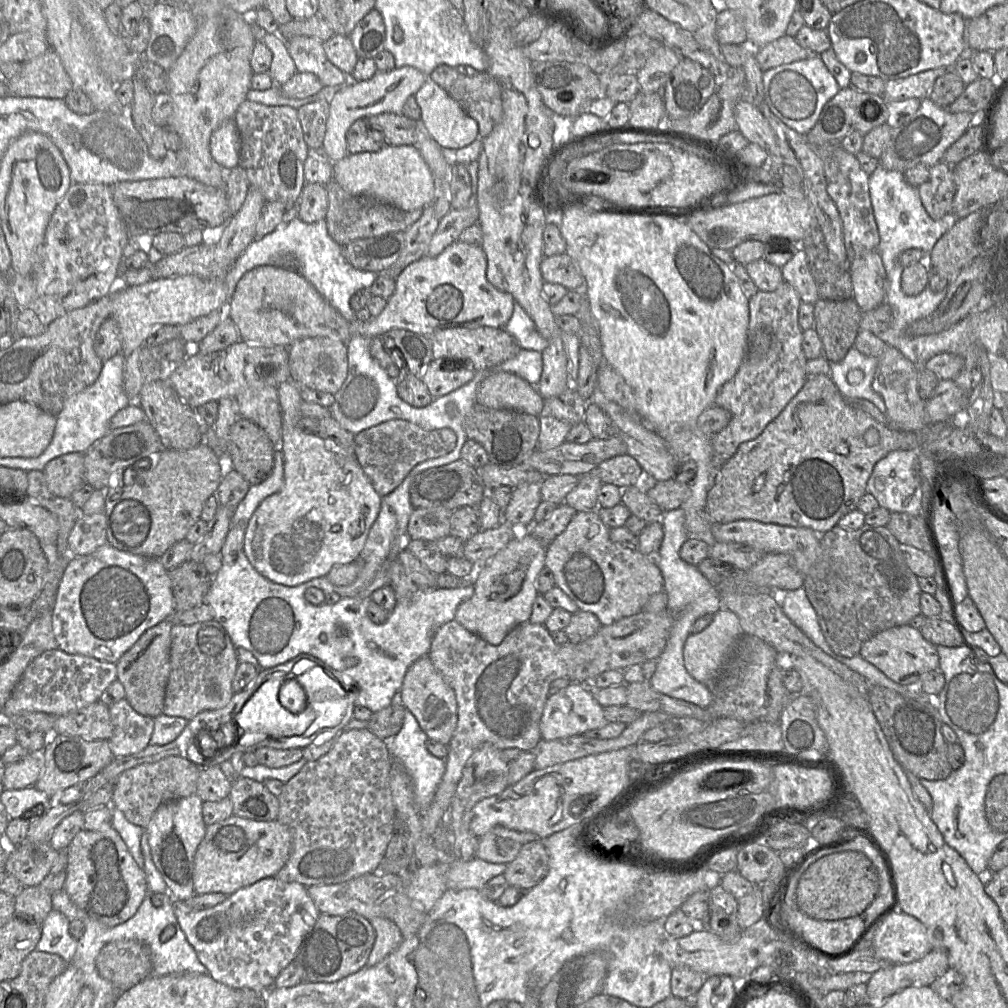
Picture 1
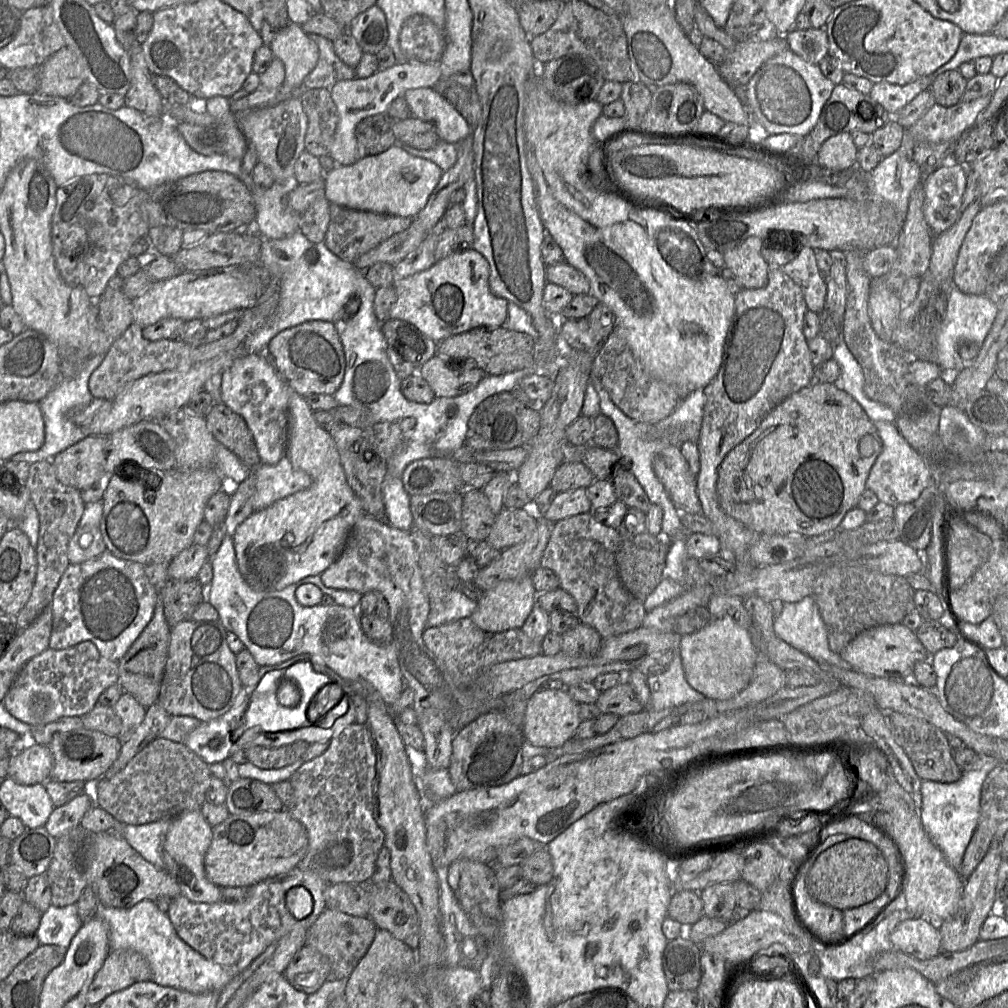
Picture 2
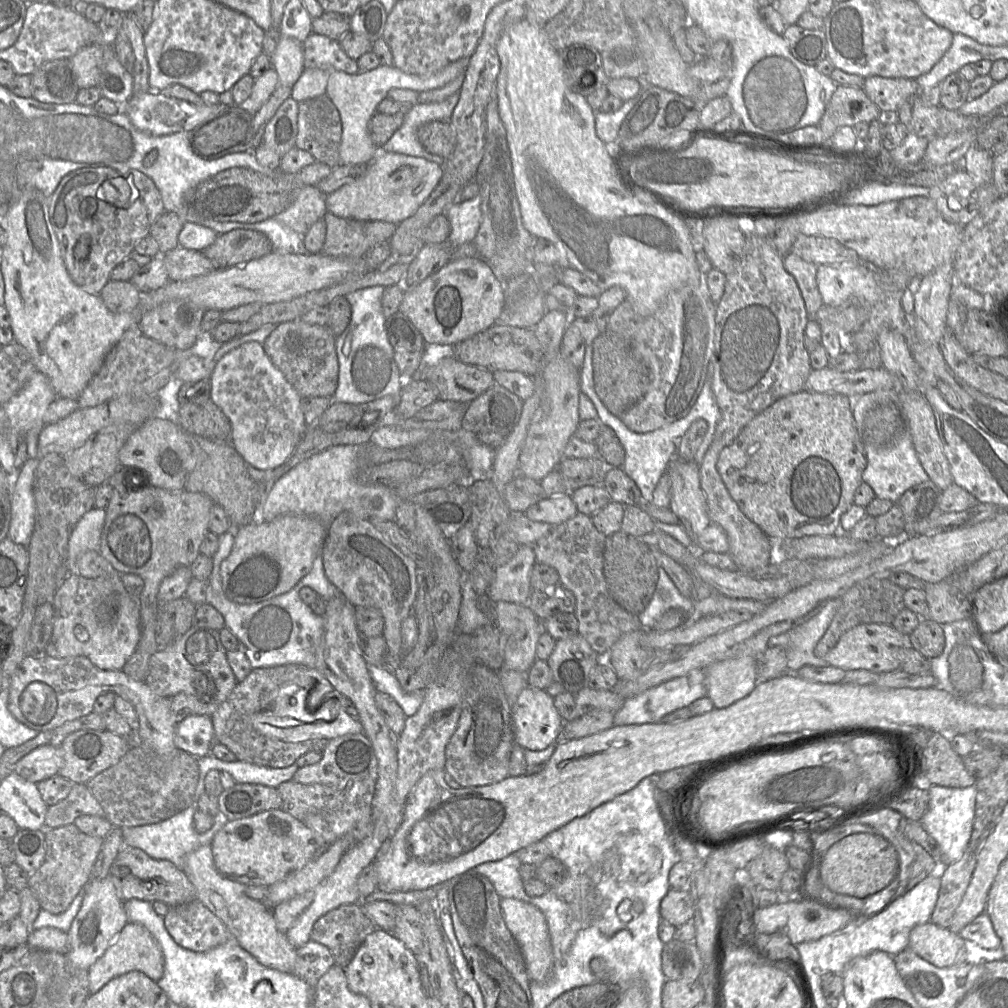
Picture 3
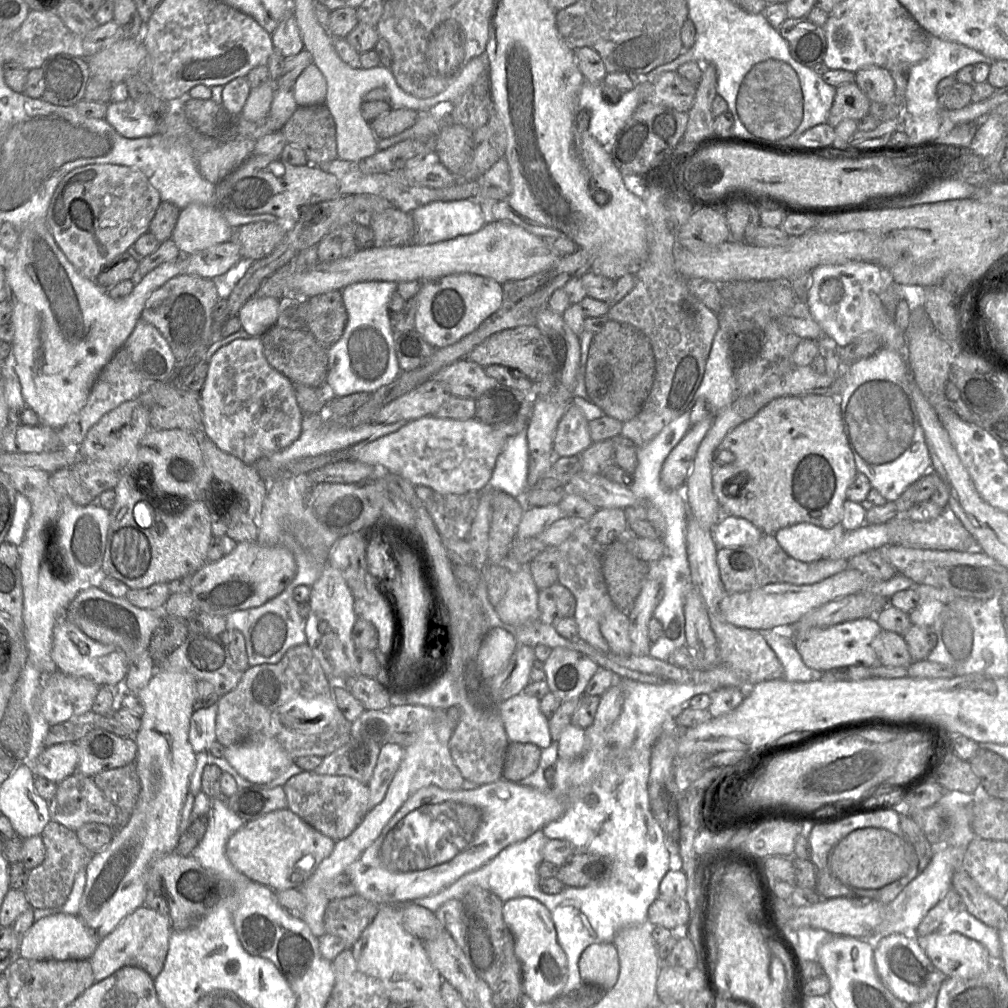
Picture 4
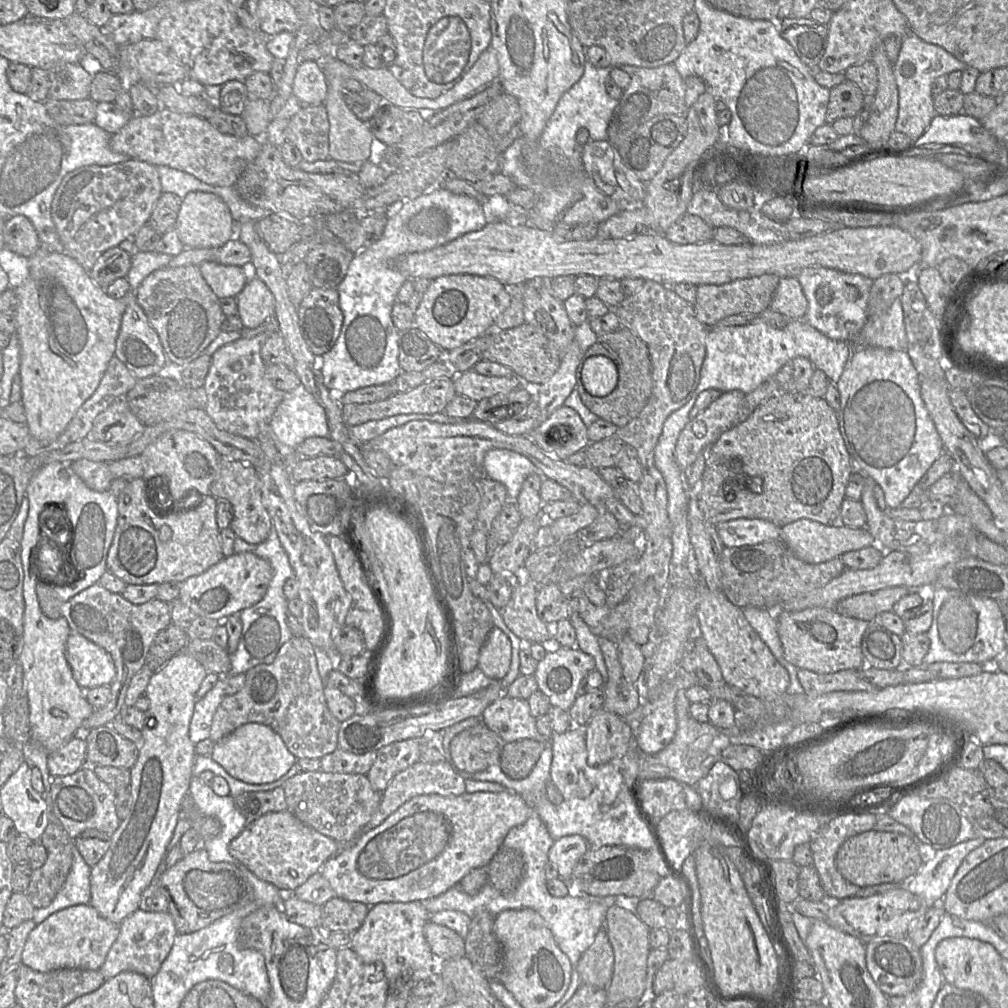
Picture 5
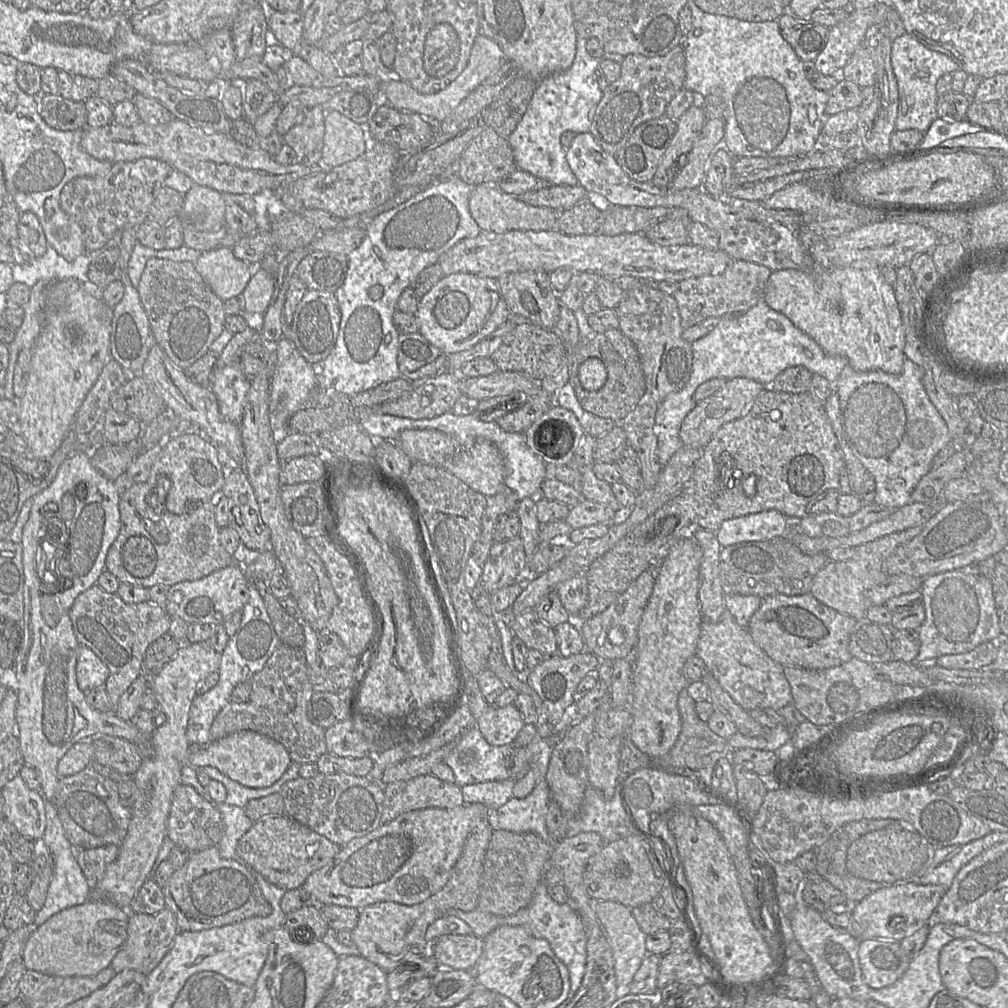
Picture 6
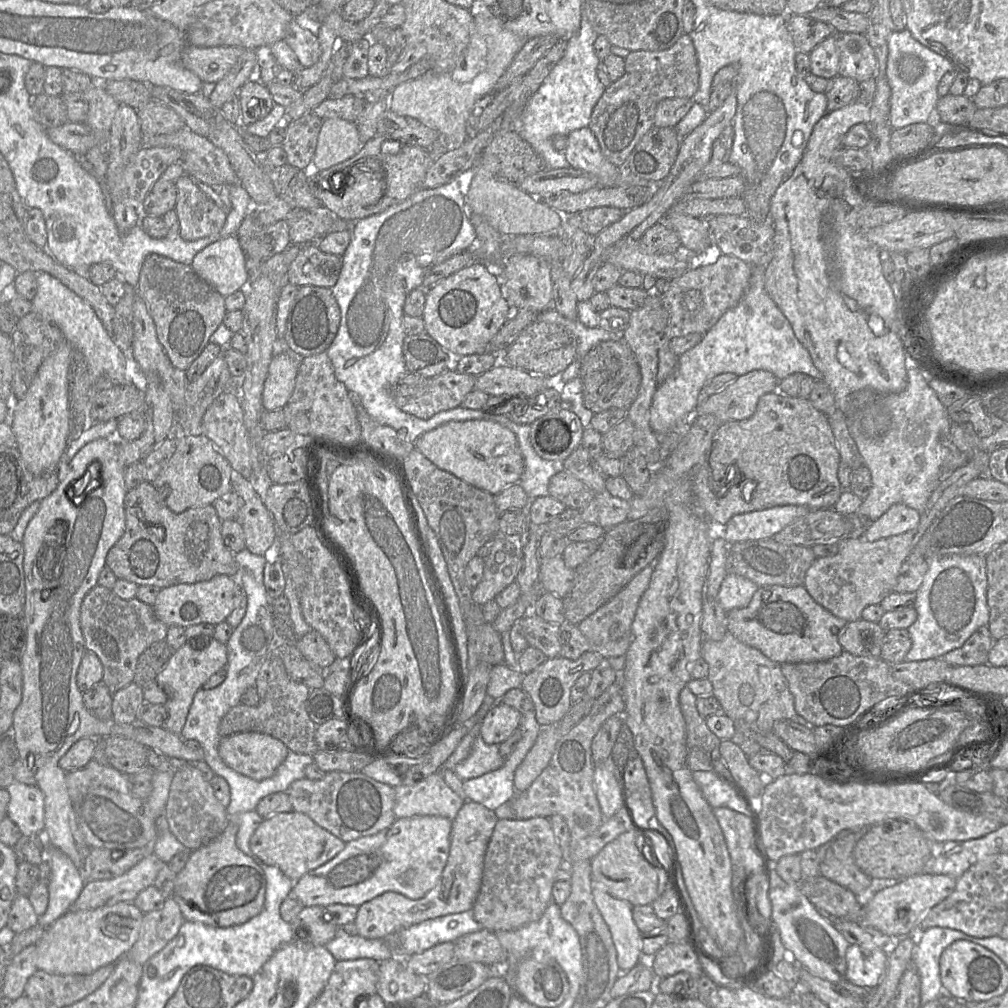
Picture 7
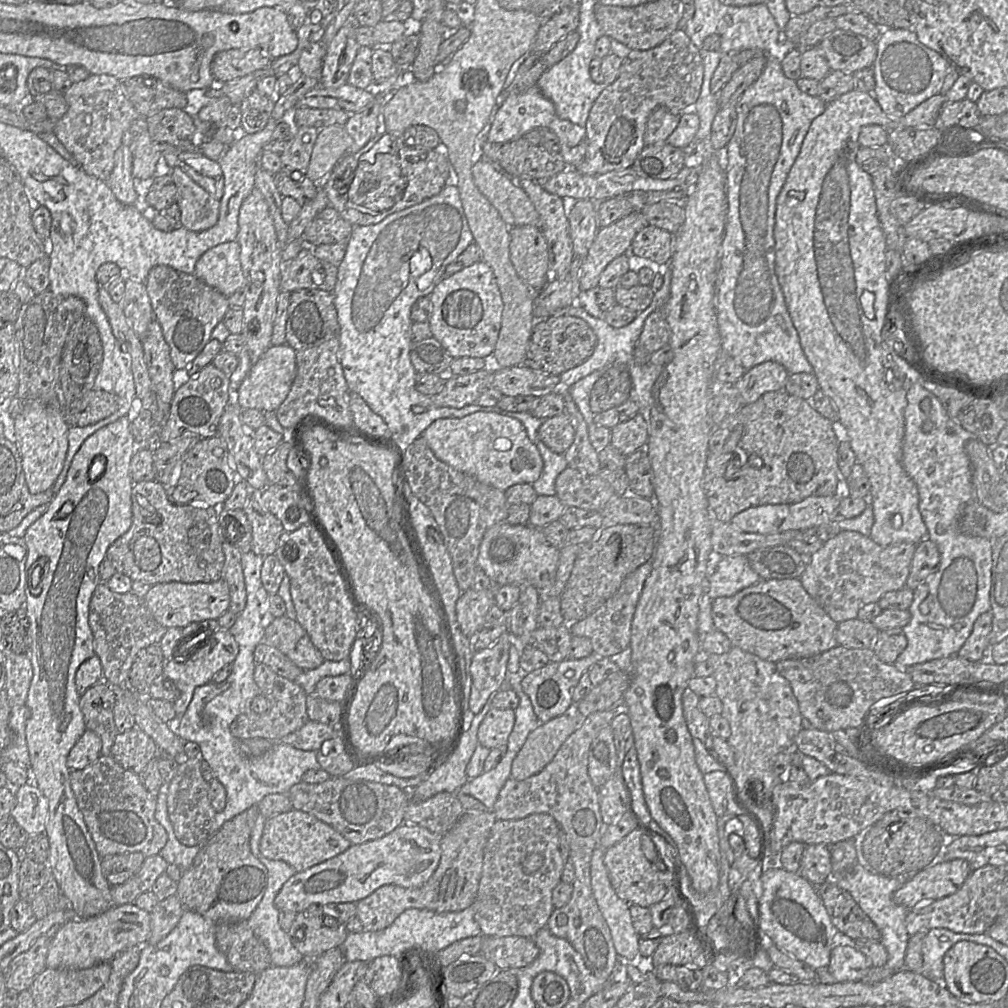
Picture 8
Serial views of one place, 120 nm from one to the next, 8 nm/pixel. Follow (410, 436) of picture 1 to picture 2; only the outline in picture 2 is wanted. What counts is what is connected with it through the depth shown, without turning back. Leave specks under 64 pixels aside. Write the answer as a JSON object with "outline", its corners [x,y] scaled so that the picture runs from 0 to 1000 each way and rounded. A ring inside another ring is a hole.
{"outline":[[[409,414],[368,421],[363,425],[336,420],[326,429],[332,438],[346,482],[357,496],[360,507],[371,515],[383,517],[379,480],[385,468],[385,458],[400,444],[403,438],[402,431],[410,428],[412,421],[413,416]]]}

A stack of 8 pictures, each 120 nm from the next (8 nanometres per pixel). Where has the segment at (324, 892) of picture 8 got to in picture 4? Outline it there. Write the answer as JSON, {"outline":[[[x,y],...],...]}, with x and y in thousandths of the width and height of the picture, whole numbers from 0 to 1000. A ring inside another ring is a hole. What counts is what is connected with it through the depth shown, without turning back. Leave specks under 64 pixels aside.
{"outline":[[[502,773],[478,779],[469,784],[440,784],[427,779],[414,784],[392,807],[379,823],[375,831],[341,865],[353,882],[353,888],[372,895],[375,898],[400,896],[413,891],[423,890],[446,879],[457,869],[470,864],[491,851],[503,839],[519,834],[544,816],[553,813],[561,806],[562,799],[558,792],[535,785],[525,780],[518,780]]]}

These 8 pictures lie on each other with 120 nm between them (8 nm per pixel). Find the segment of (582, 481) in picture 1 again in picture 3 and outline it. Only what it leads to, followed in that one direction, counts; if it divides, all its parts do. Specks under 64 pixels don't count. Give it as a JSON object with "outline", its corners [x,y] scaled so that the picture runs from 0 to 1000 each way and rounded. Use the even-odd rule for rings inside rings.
{"outline":[[[565,489],[540,494],[527,502],[521,511],[531,518],[544,519],[548,522],[557,520],[573,509]]]}

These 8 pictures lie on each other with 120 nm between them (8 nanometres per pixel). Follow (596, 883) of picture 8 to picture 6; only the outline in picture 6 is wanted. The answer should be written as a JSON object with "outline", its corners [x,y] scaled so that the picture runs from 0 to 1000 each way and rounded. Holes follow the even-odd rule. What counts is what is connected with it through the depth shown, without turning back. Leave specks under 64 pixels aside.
{"outline":[[[589,893],[588,900],[607,944],[612,978],[614,983],[621,982],[643,945],[640,939],[641,927],[628,910],[626,901],[613,895],[599,893]]]}

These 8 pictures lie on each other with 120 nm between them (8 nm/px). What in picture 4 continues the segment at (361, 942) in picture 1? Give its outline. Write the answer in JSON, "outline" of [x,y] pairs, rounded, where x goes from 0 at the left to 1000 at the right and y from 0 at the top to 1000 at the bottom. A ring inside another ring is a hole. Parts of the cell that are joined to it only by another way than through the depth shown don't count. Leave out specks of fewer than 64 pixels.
{"outline":[[[355,888],[329,893],[320,909],[322,926],[338,931],[343,940],[348,941],[377,900]]]}

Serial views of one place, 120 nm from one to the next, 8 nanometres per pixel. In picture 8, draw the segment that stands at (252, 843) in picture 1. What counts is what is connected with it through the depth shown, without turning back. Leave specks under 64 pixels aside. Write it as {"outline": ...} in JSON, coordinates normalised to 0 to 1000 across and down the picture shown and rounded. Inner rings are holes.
{"outline":[[[291,802],[289,805],[272,809],[263,814],[257,841],[264,851],[282,854],[294,865],[301,865],[340,846],[348,838],[348,835],[327,818],[305,806]]]}

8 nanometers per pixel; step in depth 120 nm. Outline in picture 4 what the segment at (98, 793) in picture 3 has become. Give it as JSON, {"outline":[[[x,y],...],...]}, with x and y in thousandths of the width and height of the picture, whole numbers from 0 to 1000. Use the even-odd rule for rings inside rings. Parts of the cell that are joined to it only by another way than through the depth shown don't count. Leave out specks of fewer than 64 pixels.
{"outline":[[[134,756],[101,765],[91,772],[105,792],[117,803],[131,806],[140,784]]]}

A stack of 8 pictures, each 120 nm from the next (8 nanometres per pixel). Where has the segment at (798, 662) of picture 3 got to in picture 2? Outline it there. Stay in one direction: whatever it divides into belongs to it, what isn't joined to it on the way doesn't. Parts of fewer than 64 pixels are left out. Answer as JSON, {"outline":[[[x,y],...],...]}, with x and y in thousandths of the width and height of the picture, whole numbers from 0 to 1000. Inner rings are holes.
{"outline":[[[805,591],[799,592],[790,598],[776,599],[774,603],[771,604],[767,623],[772,634],[800,649],[813,660],[848,665],[848,662],[836,655],[831,648],[823,645],[819,621],[813,610],[812,601]]]}

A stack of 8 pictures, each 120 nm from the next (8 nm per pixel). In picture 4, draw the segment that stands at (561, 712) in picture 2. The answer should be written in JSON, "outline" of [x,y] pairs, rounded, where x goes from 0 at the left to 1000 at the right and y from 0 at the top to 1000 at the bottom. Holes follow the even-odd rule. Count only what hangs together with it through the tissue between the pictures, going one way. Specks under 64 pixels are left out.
{"outline":[[[517,687],[497,697],[496,708],[506,736],[528,737],[537,743],[546,740],[544,712],[537,706],[536,693]]]}

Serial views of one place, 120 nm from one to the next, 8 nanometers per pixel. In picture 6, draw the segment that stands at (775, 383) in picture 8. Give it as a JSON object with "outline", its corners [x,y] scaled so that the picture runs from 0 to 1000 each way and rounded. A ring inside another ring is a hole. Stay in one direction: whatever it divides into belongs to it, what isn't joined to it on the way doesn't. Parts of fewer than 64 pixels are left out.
{"outline":[[[738,374],[721,377],[714,387],[690,400],[682,411],[675,426],[677,441],[698,445],[716,422],[740,412],[745,401],[759,386],[760,383],[755,380]]]}

